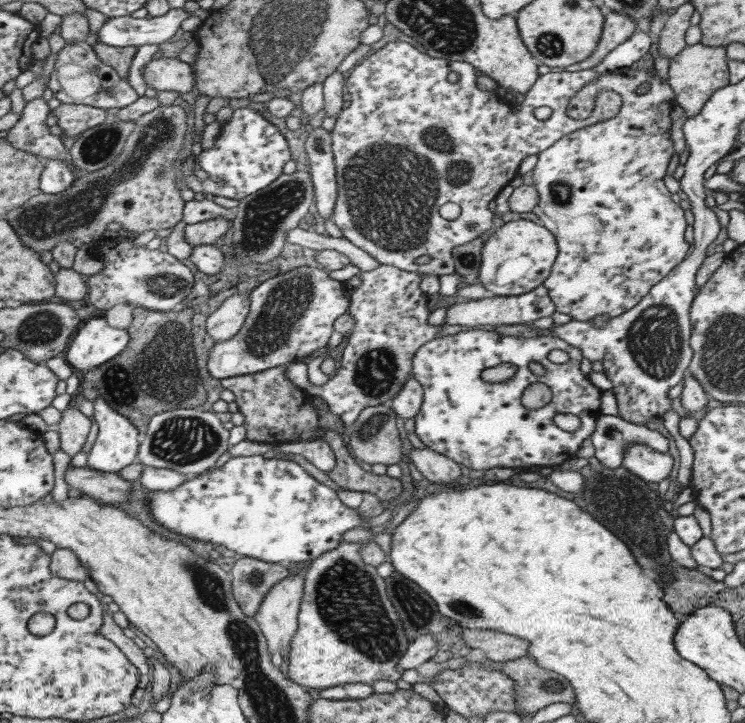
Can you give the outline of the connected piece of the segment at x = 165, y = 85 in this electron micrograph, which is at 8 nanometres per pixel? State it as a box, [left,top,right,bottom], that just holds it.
[142,58,194,94]

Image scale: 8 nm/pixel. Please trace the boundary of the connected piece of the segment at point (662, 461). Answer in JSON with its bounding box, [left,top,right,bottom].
[621,443,673,483]

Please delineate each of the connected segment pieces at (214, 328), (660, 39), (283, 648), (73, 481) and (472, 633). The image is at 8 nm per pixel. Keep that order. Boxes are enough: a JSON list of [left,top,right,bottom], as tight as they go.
[[205,292,248,342],[656,2,693,61],[253,569,305,655],[64,467,130,505],[459,629,529,661]]

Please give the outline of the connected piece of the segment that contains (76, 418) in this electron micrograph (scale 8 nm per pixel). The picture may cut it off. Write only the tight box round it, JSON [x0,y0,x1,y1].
[56,408,91,457]

